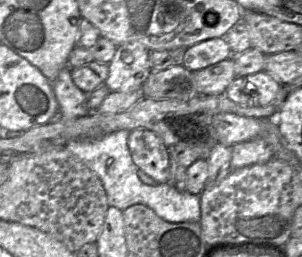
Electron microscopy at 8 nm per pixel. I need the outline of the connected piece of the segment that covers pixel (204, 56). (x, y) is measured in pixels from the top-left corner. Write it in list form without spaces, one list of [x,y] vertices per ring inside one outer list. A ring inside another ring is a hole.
[[[213,38],[187,48],[182,66],[190,71],[197,71],[232,56],[232,51],[224,38]]]

